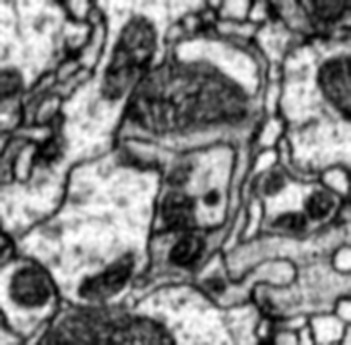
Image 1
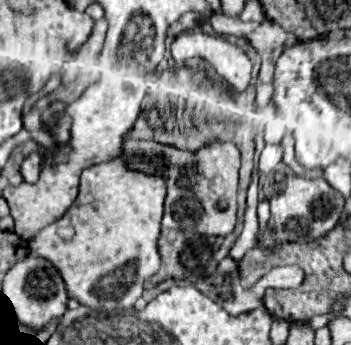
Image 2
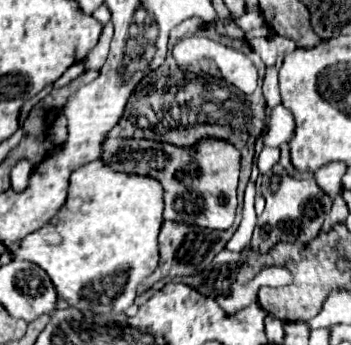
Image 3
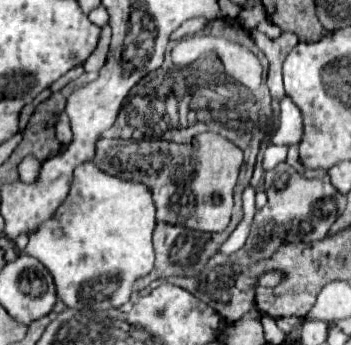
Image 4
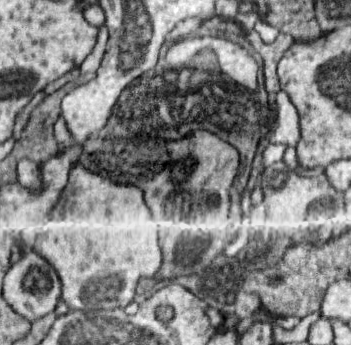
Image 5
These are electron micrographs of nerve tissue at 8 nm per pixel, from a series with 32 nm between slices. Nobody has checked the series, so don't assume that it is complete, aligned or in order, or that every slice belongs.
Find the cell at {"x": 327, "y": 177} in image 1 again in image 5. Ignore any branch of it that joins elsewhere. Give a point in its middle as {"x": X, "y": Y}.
{"x": 341, "y": 173}

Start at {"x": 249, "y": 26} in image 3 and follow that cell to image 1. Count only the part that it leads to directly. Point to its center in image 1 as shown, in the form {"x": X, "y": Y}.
{"x": 260, "y": 10}

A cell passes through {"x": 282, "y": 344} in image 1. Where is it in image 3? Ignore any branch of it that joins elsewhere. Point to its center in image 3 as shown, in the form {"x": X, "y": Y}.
{"x": 297, "y": 333}

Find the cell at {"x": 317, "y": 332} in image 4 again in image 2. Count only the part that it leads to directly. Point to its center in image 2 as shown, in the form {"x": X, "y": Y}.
{"x": 322, "y": 337}

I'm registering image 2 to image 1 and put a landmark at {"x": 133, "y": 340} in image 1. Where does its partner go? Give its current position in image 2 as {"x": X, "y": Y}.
{"x": 144, "y": 341}

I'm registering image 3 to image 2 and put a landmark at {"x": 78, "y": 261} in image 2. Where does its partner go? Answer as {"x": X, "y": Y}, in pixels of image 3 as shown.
{"x": 66, "y": 265}

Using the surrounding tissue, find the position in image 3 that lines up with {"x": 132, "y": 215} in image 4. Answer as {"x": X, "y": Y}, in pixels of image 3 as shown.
{"x": 138, "y": 211}

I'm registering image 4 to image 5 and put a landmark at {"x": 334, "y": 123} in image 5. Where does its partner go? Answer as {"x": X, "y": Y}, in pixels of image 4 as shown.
{"x": 339, "y": 123}

